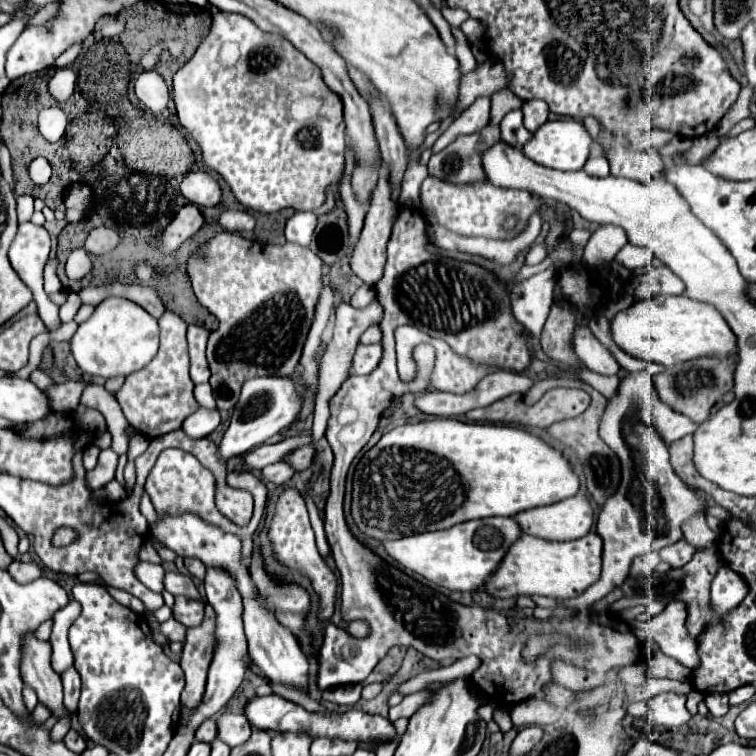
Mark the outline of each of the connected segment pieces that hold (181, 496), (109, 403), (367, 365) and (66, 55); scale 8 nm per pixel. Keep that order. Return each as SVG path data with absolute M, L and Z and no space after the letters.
M164 449L156 461L156 465L150 471L148 479L146 479L146 493L156 509L158 515L182 515L182 513L194 513L200 519L204 519L206 523L214 523L216 527L220 527L226 533L234 533L242 539L242 559L248 559L252 553L252 537L260 525L260 519L264 515L266 509L266 501L268 501L268 489L266 483L260 481L260 477L256 477L250 471L232 471L228 473L228 483L232 487L248 487L254 495L254 515L252 521L246 527L238 527L234 523L230 523L214 505L214 477L208 469L200 465L200 461L182 451L182 449Z
M104 385L86 387L80 401L88 407L98 409L106 417L112 431L112 449L118 453L126 453L128 451L128 435L126 435L128 421L124 419L118 401L114 401L114 397L104 389Z
M358 345L352 361L352 369L356 375L367 375L371 373L382 359L382 345Z
M80 43L72 45L68 48L60 57L58 57L54 63L55 67L62 68L71 64L80 54L82 45Z

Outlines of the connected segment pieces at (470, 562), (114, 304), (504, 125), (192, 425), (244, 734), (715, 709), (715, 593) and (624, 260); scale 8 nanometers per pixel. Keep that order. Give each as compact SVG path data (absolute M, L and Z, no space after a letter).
M488 517L478 521L464 521L444 531L418 533L398 541L386 541L386 553L402 567L422 575L424 579L450 591L476 591L484 585L488 575L498 567L508 547L520 537L518 523L510 517Z
M110 297L104 299L90 315L90 319L86 319L78 327L76 335L70 341L70 347L78 367L86 375L102 377L102 379L110 379L118 375L126 377L148 365L156 355L158 321L136 303L120 297Z
M510 111L502 123L500 123L500 131L502 131L502 141L506 141L512 147L522 149L520 145L524 145L530 139L530 131L524 127L522 123L522 111Z
M188 417L182 425L184 433L192 439L200 439L200 437L208 437L210 431L214 431L214 421L220 425L218 421L220 417Z
M222 713L218 719L218 739L226 745L236 747L250 739L252 727L242 713Z
M712 693L712 695L706 695L706 707L712 715L726 715L728 713L728 695L722 695L722 693Z
M722 565L712 581L712 605L716 609L714 621L722 619L726 611L734 609L748 595L748 583L730 565Z
M626 243L616 255L616 261L628 269L644 269L652 263L652 259L654 259L654 253L648 247L640 247L632 243Z

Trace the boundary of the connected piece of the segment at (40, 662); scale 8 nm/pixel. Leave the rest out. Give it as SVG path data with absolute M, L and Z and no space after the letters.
M34 633L22 635L22 681L32 687L38 701L50 709L52 717L58 721L70 717L70 711L62 705L62 681L60 675L50 665L52 647L48 641L38 639Z

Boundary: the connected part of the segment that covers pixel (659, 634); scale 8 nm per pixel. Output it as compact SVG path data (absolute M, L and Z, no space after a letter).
M670 601L666 609L654 615L650 621L634 621L632 631L640 641L652 641L664 655L674 657L682 665L694 669L698 667L696 641L686 629L686 603Z

